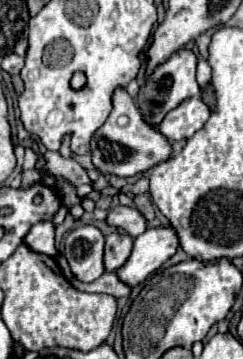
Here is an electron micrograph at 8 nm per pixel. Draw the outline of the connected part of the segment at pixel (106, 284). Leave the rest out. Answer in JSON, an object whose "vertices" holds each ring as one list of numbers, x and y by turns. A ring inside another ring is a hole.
{"vertices":[[105,272,101,278,97,278,95,282,89,282,89,284,75,280,73,286,77,290,83,290,83,292,103,292,103,294,111,294,115,298,131,294,131,288,125,286,113,272]]}

